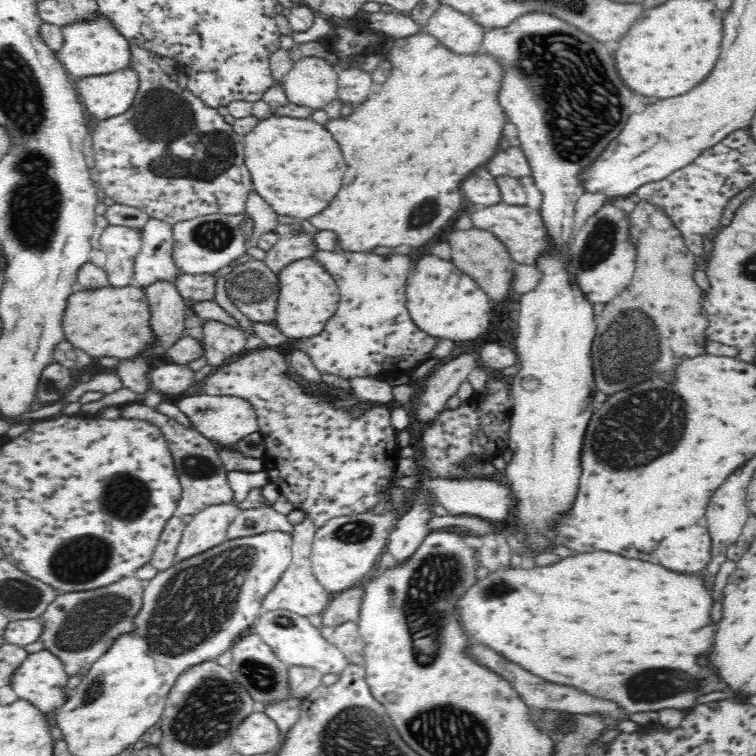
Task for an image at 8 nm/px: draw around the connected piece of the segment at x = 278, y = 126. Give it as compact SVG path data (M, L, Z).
M272 115L243 136L245 165L255 190L278 214L310 220L322 212L342 186L346 162L332 133L309 118Z

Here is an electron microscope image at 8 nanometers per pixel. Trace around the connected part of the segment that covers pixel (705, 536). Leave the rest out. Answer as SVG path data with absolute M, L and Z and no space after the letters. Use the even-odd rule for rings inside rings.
M689 526L666 533L656 554L662 566L674 572L700 572L710 562L710 534L704 526Z

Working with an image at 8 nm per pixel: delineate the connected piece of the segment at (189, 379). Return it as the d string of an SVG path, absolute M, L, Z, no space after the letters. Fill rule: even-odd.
M162 364L149 372L152 389L173 398L186 393L196 383L194 381L194 371L186 365Z

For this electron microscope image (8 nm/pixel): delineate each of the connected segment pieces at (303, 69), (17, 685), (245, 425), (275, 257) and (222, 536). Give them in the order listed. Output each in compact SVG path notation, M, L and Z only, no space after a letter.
M301 57L283 78L281 86L290 103L312 110L323 109L337 99L338 69L318 57Z
M45 648L28 654L10 676L8 689L14 691L19 699L30 701L43 713L49 714L67 701L64 687L68 679L62 661Z
M198 395L181 398L175 402L178 408L189 418L191 426L200 434L203 434L207 439L210 439L217 444L227 446L229 450L238 450L238 442L252 434L252 432L259 432L259 422L254 407L246 400L231 395Z
M310 233L291 234L282 237L270 250L266 250L264 263L278 274L284 266L303 258L308 258L319 248Z
M214 504L194 514L182 530L175 562L192 558L226 541L226 530L240 512L235 504Z

